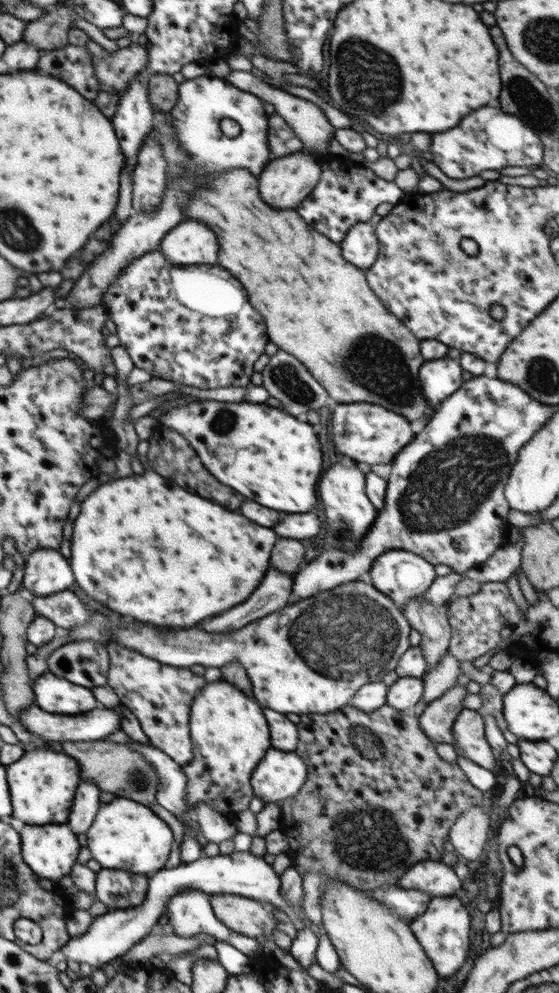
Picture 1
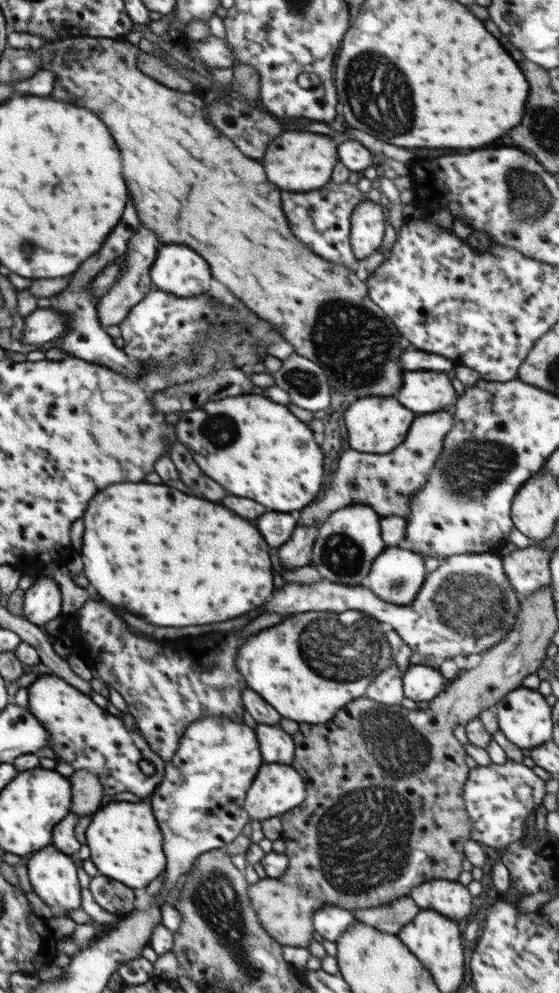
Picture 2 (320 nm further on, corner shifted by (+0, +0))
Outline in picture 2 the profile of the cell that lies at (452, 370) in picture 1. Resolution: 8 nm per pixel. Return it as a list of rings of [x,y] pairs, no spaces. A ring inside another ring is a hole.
[[[406,372],[398,400],[402,406],[416,414],[428,414],[448,409],[454,410],[457,394],[446,372]]]

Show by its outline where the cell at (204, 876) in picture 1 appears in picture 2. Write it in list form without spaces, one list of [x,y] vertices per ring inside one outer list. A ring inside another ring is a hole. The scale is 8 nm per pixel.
[[[323,906],[313,916],[314,930],[325,940],[336,943],[348,927],[356,924],[357,918],[344,908]]]

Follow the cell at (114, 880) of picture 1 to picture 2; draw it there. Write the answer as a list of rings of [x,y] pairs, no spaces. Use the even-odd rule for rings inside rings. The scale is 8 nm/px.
[[[104,875],[91,878],[89,889],[93,899],[110,914],[125,916],[135,910],[132,888]]]

